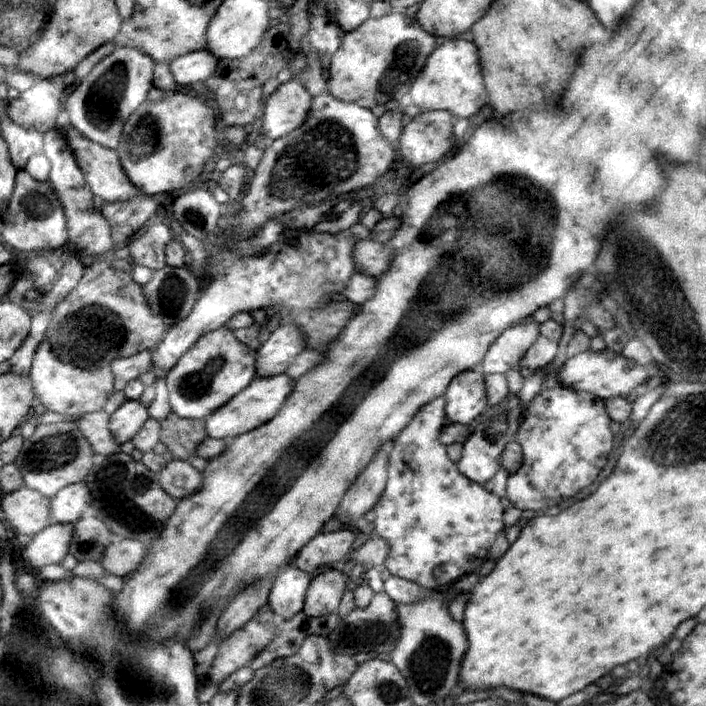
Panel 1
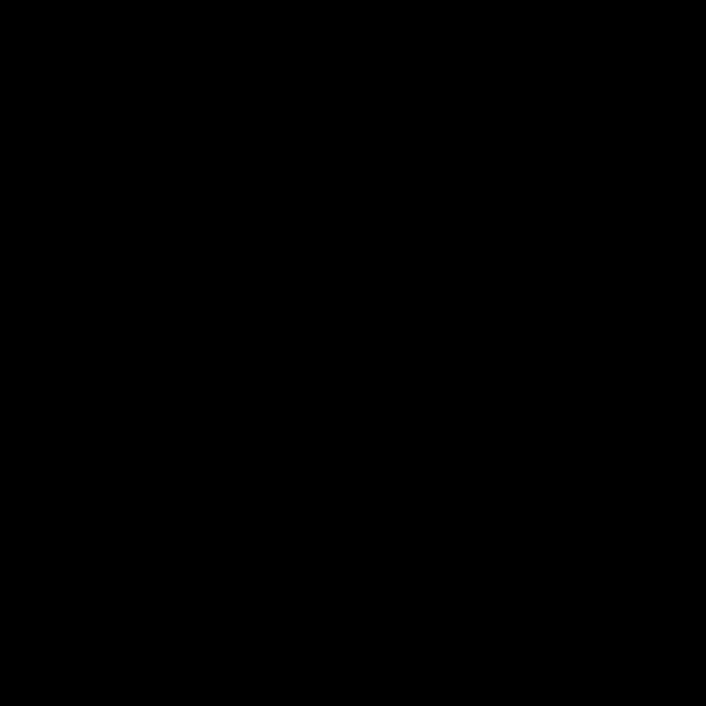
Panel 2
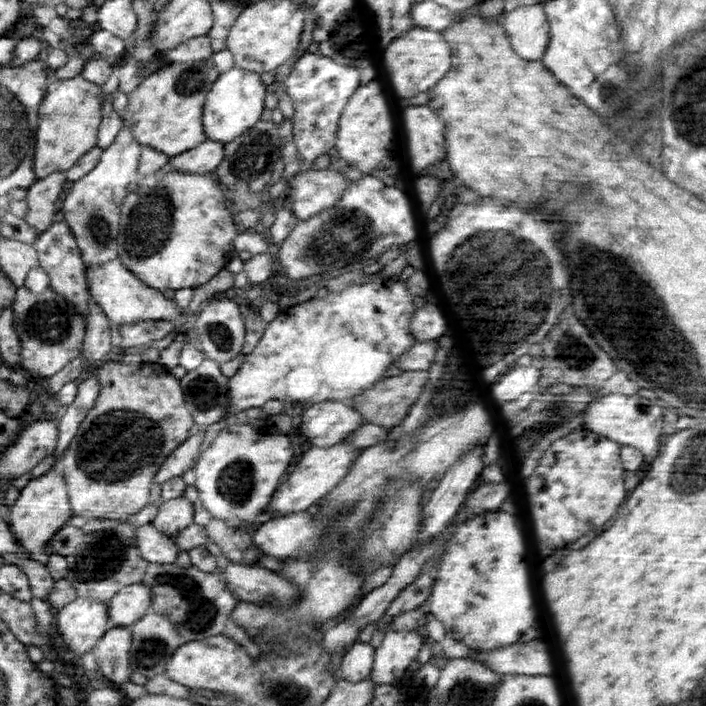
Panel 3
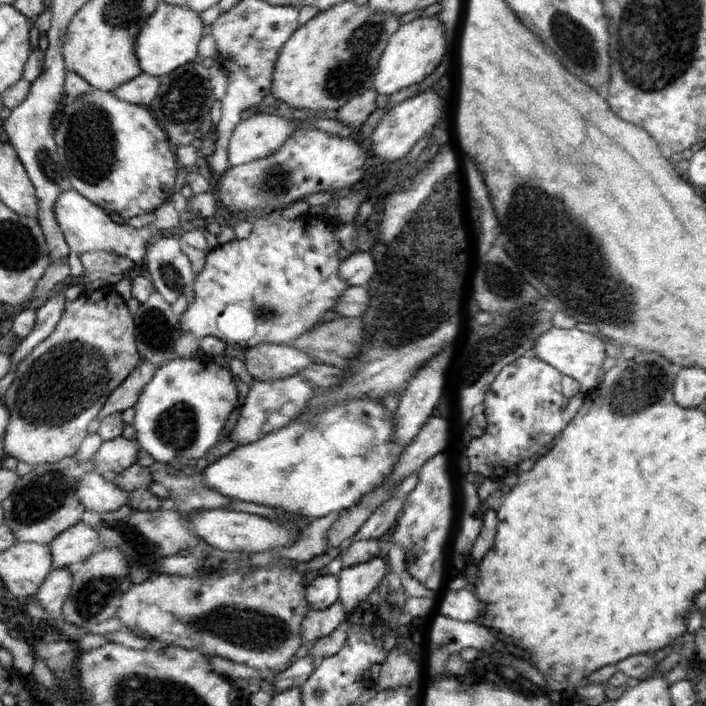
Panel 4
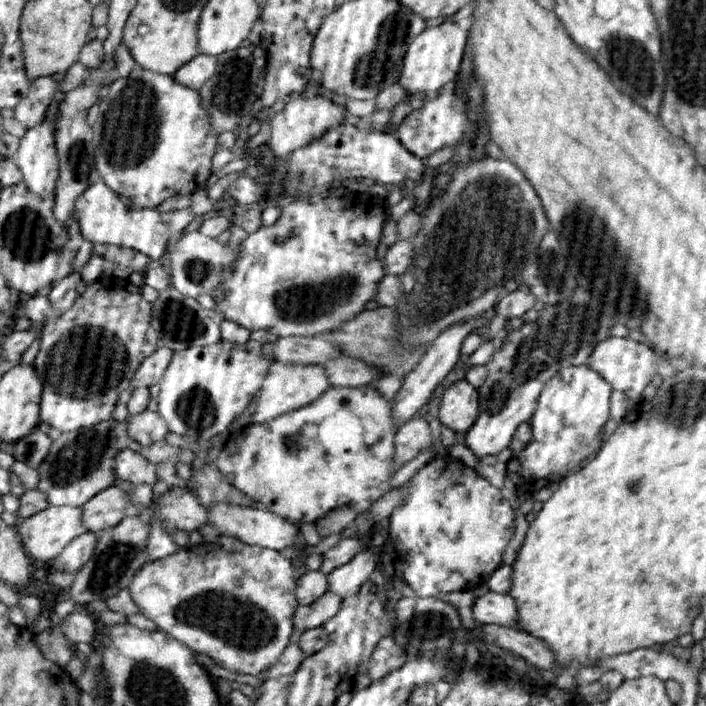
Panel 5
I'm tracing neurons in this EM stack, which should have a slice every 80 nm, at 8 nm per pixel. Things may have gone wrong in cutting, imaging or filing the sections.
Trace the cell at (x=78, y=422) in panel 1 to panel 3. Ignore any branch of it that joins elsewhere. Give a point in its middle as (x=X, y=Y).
(x=157, y=548)

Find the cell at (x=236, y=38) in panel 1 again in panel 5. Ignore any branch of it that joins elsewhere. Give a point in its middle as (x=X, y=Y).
(x=232, y=11)

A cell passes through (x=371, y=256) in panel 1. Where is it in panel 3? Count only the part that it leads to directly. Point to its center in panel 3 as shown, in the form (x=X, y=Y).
(x=430, y=323)

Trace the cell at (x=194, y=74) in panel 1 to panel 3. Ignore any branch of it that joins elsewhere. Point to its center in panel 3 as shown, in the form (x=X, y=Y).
(x=204, y=160)

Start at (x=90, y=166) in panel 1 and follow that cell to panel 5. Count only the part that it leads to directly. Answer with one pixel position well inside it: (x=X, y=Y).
(x=102, y=218)

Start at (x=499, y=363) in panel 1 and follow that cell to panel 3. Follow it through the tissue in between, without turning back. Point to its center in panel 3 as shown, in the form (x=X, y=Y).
(x=519, y=382)

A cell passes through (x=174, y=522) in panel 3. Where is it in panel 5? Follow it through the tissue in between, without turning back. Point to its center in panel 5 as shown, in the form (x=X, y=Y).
(x=148, y=428)

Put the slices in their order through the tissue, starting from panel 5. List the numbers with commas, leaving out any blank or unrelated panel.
5, 4, 3, 1

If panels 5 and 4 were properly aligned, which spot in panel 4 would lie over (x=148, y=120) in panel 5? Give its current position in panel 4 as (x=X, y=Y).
(x=106, y=132)

